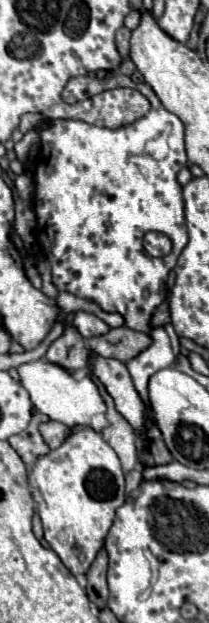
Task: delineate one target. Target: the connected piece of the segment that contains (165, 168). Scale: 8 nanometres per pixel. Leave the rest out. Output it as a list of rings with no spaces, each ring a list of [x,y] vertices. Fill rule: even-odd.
[[[118,76],[116,86],[138,88],[138,92],[142,92],[152,104],[150,112],[134,124],[116,130],[100,128],[82,120],[52,120],[44,126],[40,132],[42,162],[34,168],[34,212],[38,218],[38,240],[44,244],[42,252],[52,266],[52,284],[58,290],[96,302],[104,312],[122,314],[124,326],[136,332],[146,332],[152,338],[152,344],[126,364],[138,394],[148,406],[148,378],[164,366],[174,366],[176,360],[166,330],[162,326],[152,326],[150,322],[156,306],[164,302],[166,278],[176,266],[182,248],[188,244],[182,186],[176,180],[176,174],[186,166],[188,158],[184,148],[184,124],[160,104],[154,90],[144,82],[134,84],[128,76]],[[150,230],[162,232],[172,240],[174,248],[168,258],[152,258],[146,254],[142,238]]]

